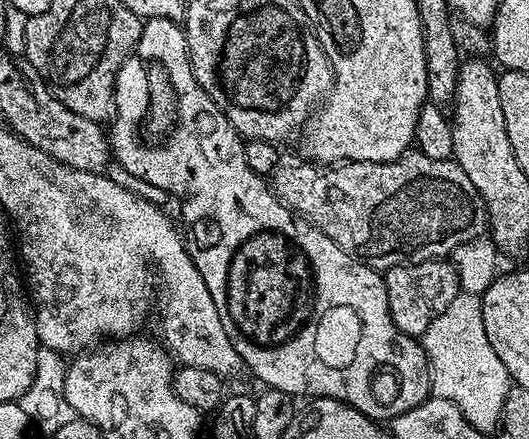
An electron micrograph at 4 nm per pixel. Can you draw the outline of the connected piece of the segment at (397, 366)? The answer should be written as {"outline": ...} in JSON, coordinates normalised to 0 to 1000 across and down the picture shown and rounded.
{"outline":[[[301,36],[278,43],[268,59],[268,75],[261,89],[257,112],[259,125],[268,125],[276,141],[289,141],[302,148],[318,169],[321,194],[329,207],[329,221],[336,235],[336,260],[333,267],[333,289],[319,303],[312,321],[314,337],[285,333],[276,346],[214,346],[212,364],[219,376],[225,374],[246,401],[255,401],[261,410],[270,410],[276,419],[285,419],[291,428],[316,428],[321,437],[331,437],[336,446],[346,446],[344,456],[344,501],[359,517],[355,528],[355,563],[359,585],[378,615],[386,633],[386,651],[393,651],[393,670],[401,670],[401,688],[408,688],[408,706],[416,715],[416,733],[423,743],[423,761],[431,761],[435,786],[446,797],[446,806],[456,815],[459,831],[488,866],[497,866],[503,884],[520,884],[531,893],[543,893],[546,902],[558,907],[599,907],[603,902],[624,902],[631,911],[650,916],[662,929],[681,934],[703,959],[737,961],[747,948],[764,943],[779,934],[786,923],[800,920],[813,893],[813,841],[805,836],[805,802],[798,795],[796,781],[781,765],[766,765],[760,754],[747,743],[733,706],[733,661],[724,622],[716,613],[699,608],[698,601],[671,592],[620,533],[612,533],[597,515],[590,515],[571,492],[561,492],[550,474],[539,474],[535,465],[520,451],[516,435],[478,392],[476,376],[465,376],[465,337],[459,312],[450,308],[431,278],[431,269],[393,223],[389,207],[371,187],[371,169],[359,148],[359,116],[346,57],[335,46],[312,46]]]}

